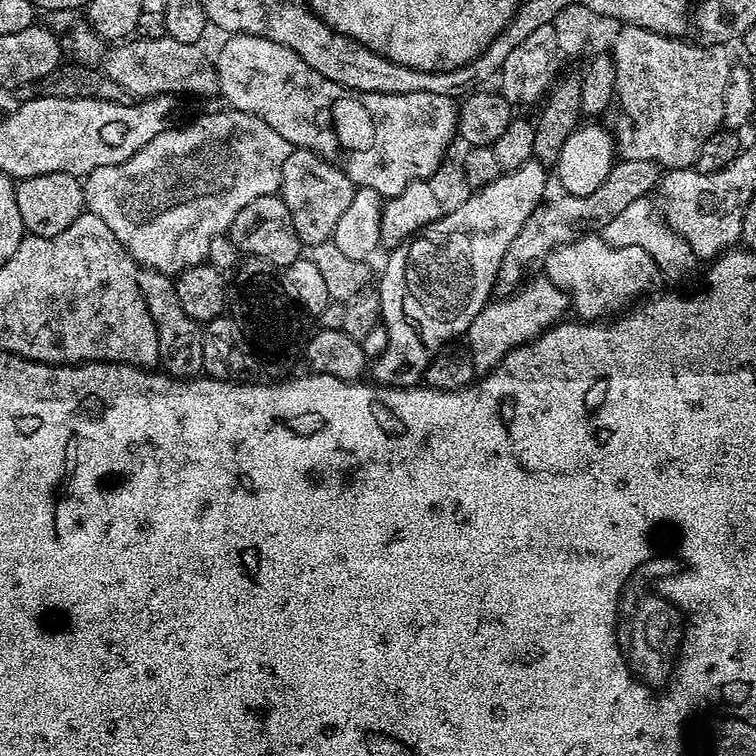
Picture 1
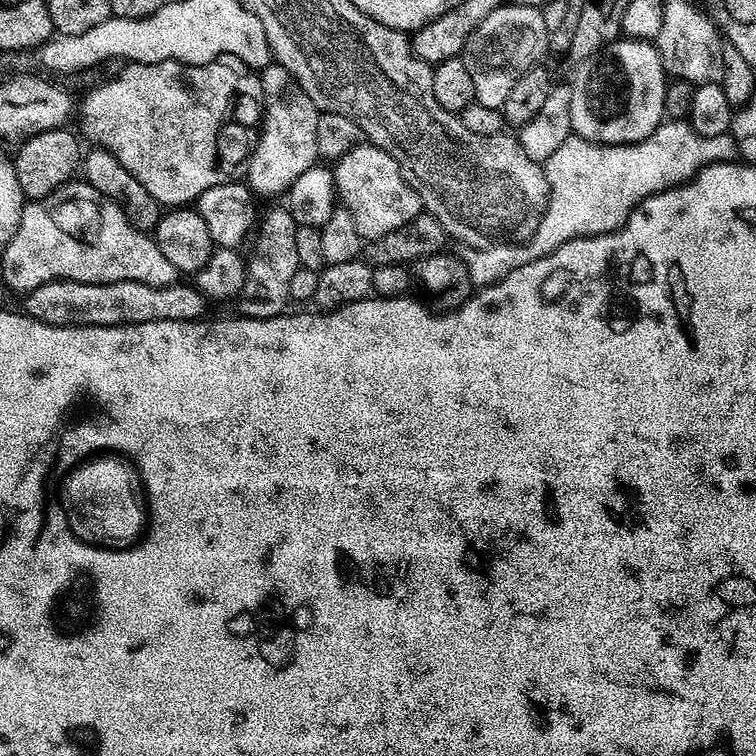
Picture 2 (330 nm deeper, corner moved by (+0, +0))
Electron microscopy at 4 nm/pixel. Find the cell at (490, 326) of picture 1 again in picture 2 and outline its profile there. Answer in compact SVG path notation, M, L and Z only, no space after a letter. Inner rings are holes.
M683 120L659 124L654 134L636 144L595 144L569 138L543 163L550 185L548 205L534 235L523 242L492 242L480 246L484 248L461 247L460 261L466 266L473 286L488 288L506 278L510 270L518 270L518 266L526 266L526 262L548 256L566 242L619 230L628 221L628 215L646 198L685 184L708 164L731 163L737 154L738 142L730 132L702 136Z

